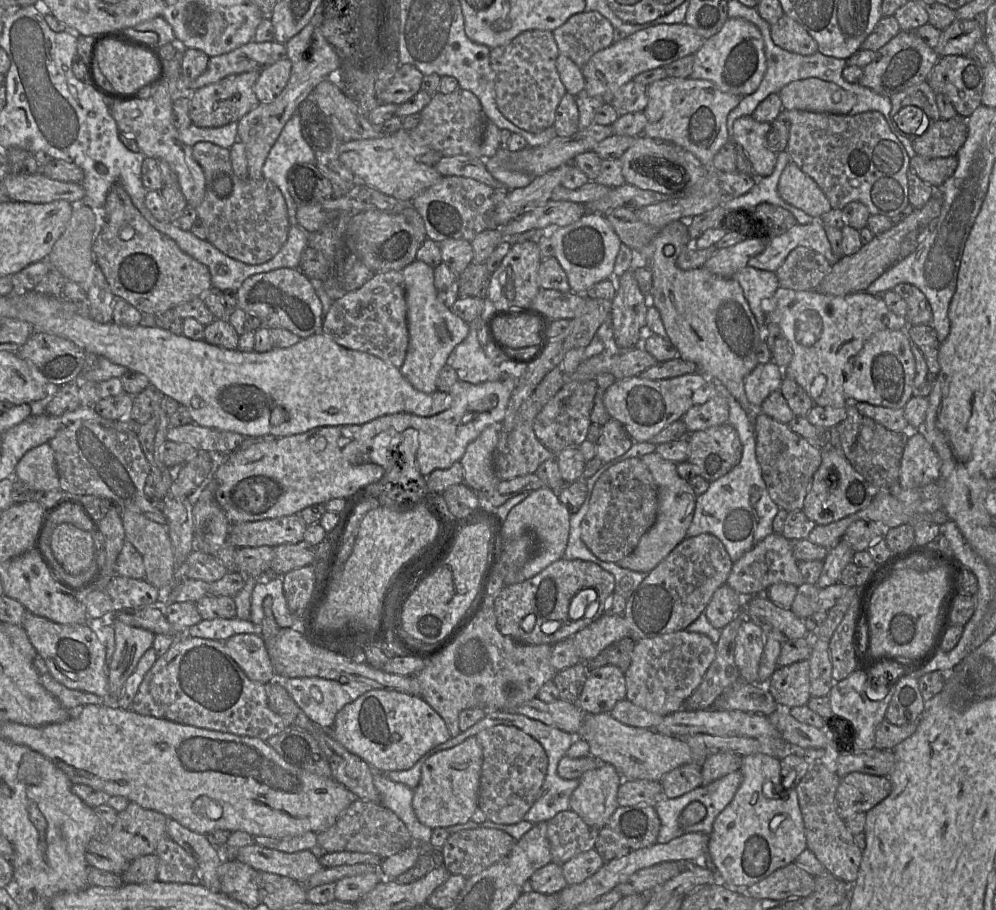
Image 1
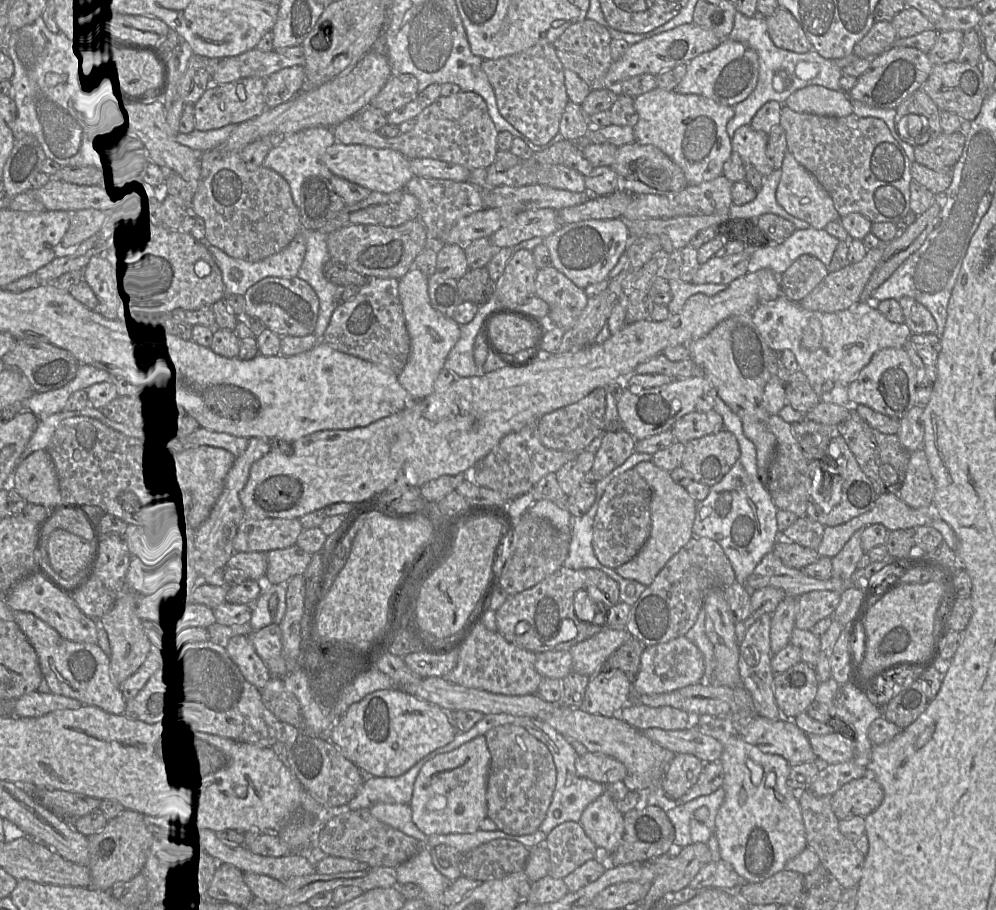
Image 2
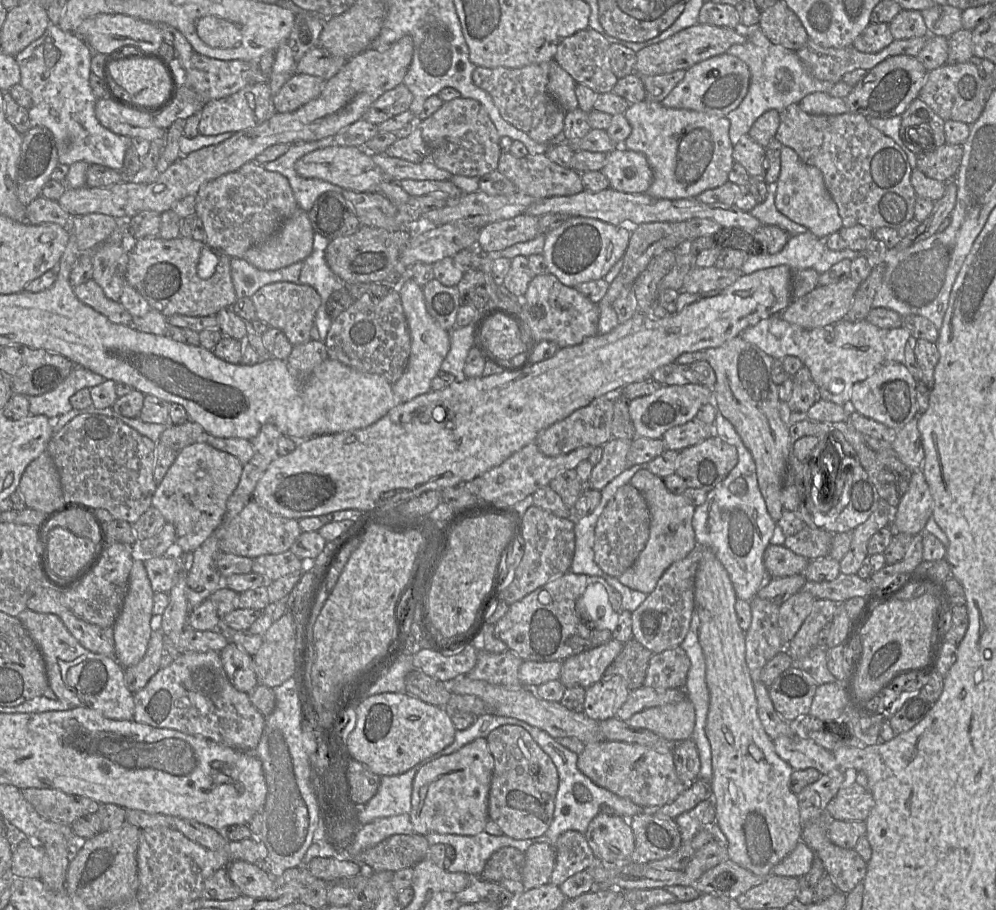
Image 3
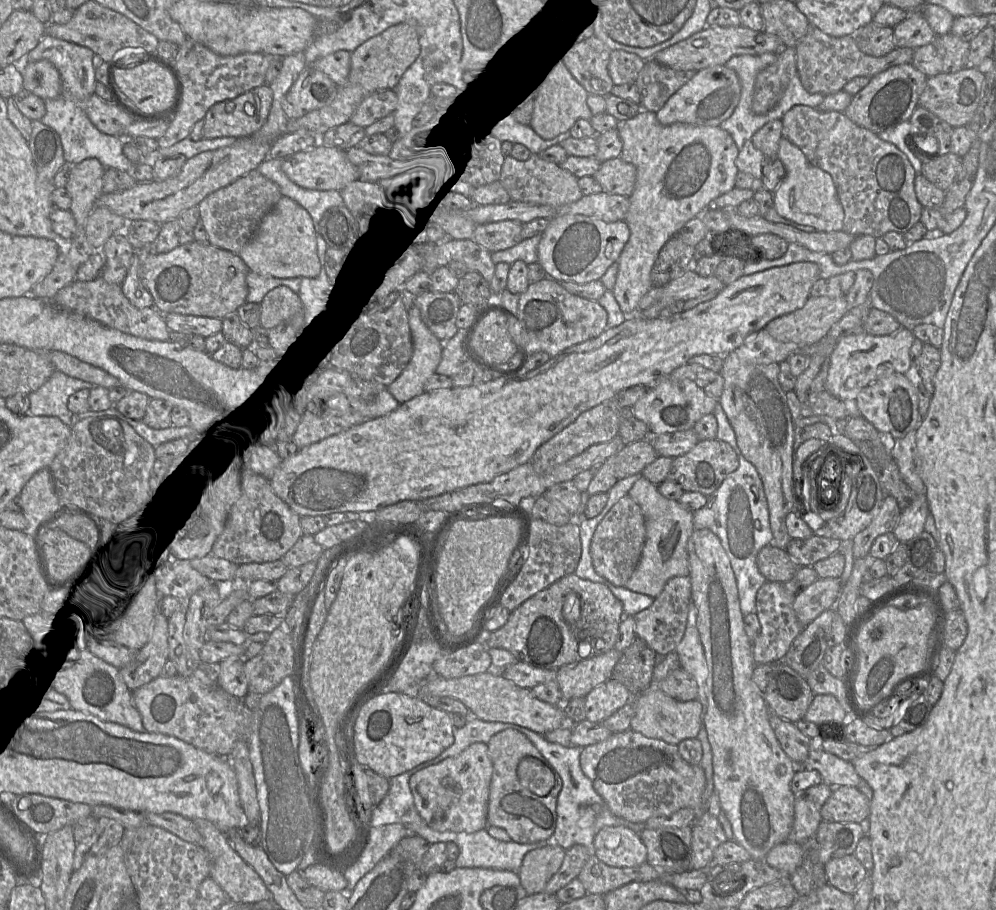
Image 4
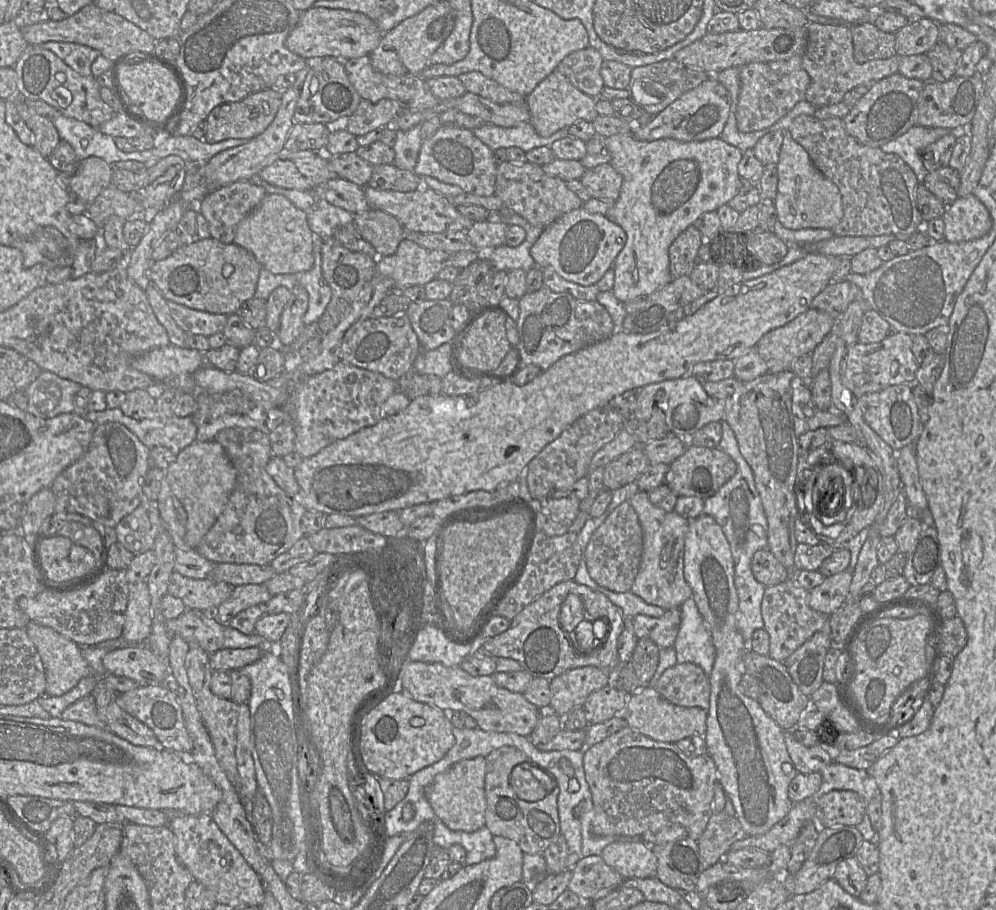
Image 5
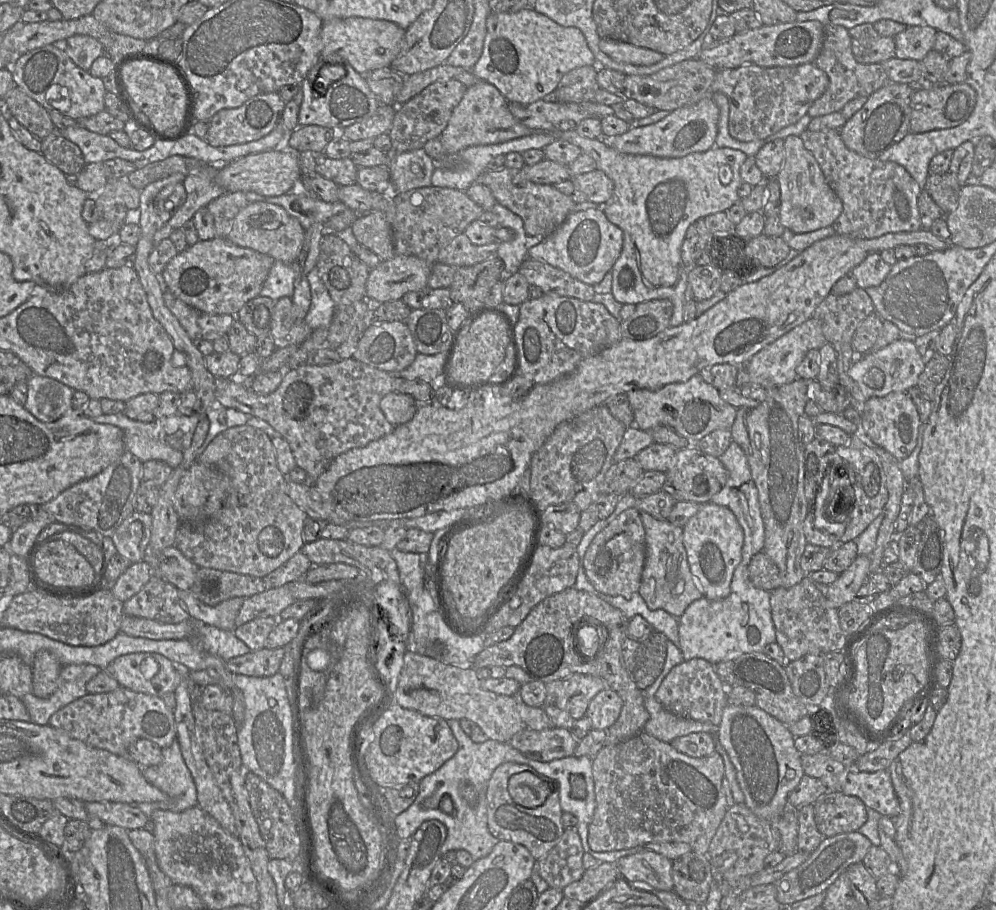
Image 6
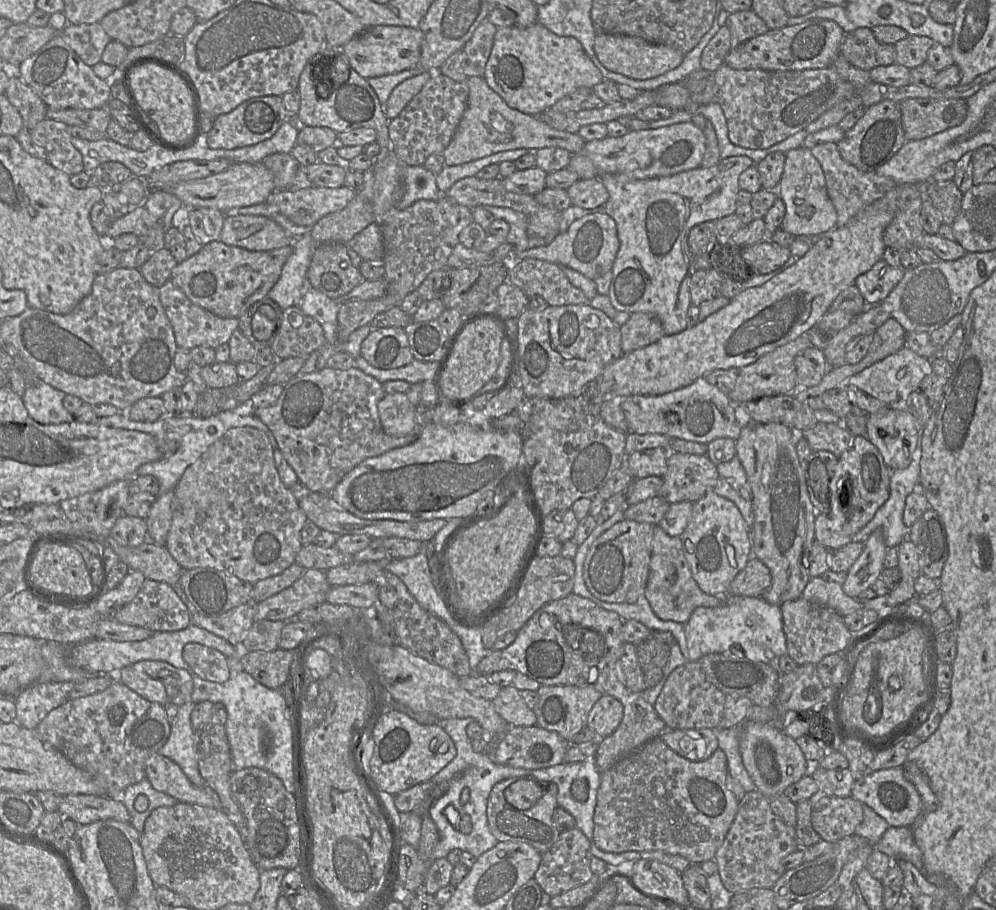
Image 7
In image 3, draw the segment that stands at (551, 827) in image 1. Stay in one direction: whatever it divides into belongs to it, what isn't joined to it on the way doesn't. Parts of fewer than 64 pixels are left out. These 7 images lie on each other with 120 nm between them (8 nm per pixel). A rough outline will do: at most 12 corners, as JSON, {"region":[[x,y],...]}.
{"region":[[568,830],[553,845],[550,883],[559,886],[596,857],[583,833]]}

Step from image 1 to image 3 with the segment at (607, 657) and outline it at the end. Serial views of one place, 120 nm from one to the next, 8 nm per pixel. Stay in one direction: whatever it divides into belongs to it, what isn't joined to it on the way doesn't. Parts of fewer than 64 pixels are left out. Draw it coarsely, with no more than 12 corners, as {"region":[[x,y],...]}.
{"region":[[635,638],[607,667],[630,691],[644,684],[653,652]]}

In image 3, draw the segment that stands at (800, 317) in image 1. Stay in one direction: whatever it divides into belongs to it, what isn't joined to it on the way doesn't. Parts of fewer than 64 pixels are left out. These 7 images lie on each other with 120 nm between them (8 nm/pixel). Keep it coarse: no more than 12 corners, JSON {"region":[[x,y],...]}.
{"region":[[774,315],[741,336],[774,359],[798,357],[820,399],[905,364],[911,335],[843,319],[806,329]]}

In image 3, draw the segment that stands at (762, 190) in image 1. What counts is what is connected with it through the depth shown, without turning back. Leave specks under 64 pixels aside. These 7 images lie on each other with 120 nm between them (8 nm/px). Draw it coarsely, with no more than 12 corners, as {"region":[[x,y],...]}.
{"region":[[777,182],[750,212],[763,225],[776,225],[790,235],[808,229],[775,206]]}

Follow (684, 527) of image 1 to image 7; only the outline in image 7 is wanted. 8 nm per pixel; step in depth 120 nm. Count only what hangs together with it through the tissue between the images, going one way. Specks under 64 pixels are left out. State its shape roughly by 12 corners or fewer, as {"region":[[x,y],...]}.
{"region":[[653,527],[644,596],[681,624],[724,597],[698,587],[680,537]]}

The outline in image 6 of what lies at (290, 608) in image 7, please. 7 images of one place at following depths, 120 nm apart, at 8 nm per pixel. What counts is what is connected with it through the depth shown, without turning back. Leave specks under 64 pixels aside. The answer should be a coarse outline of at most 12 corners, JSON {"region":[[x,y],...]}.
{"region":[[287,585],[245,598],[236,626],[278,617],[297,601]]}

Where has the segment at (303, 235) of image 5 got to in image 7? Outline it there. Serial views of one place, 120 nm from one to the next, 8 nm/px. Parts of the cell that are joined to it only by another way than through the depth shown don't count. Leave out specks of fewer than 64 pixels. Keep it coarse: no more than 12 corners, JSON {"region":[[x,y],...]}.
{"region":[[226,214],[219,240],[271,251],[294,239],[267,217]]}

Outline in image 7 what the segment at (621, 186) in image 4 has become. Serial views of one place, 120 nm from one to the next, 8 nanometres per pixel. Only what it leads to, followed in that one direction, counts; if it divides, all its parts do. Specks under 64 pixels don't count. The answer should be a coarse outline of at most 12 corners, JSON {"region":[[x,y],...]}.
{"region":[[597,177],[578,179],[566,191],[573,206],[605,205],[606,187]]}

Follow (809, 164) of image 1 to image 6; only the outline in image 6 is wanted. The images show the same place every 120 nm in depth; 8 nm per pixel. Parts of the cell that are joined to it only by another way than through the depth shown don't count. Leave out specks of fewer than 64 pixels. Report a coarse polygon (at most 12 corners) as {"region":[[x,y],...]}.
{"region":[[837,129],[799,137],[842,201],[836,234],[922,228],[923,187],[850,150]]}

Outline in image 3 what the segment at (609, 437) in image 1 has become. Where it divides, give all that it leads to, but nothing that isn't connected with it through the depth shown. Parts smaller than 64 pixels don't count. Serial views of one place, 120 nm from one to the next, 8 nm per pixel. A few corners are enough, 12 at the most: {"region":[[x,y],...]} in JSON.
{"region":[[612,437],[590,475],[601,491],[626,467],[632,440]]}

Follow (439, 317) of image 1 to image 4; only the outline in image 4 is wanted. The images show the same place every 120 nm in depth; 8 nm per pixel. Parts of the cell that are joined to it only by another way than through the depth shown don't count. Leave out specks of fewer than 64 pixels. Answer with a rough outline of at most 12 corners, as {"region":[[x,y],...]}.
{"region":[[414,304],[408,308],[413,355],[387,387],[400,404],[425,392],[443,342]]}

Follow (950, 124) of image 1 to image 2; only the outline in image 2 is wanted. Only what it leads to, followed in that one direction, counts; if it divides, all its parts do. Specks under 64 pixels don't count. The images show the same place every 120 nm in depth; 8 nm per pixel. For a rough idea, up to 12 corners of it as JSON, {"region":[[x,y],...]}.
{"region":[[965,131],[941,132],[914,147],[915,161],[951,171]]}

